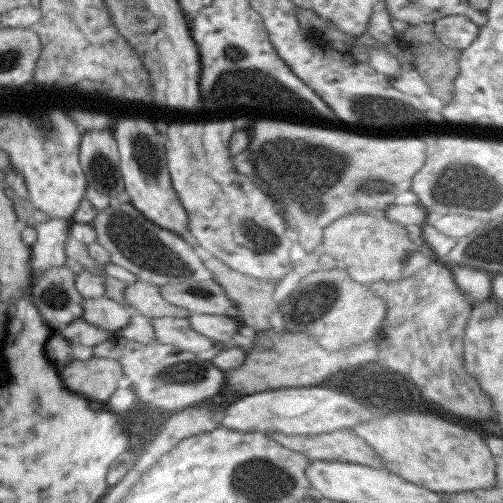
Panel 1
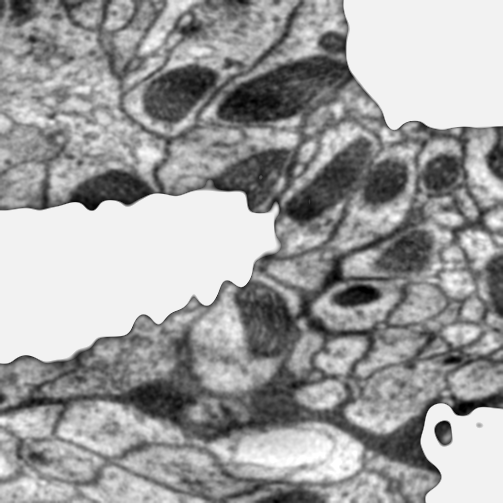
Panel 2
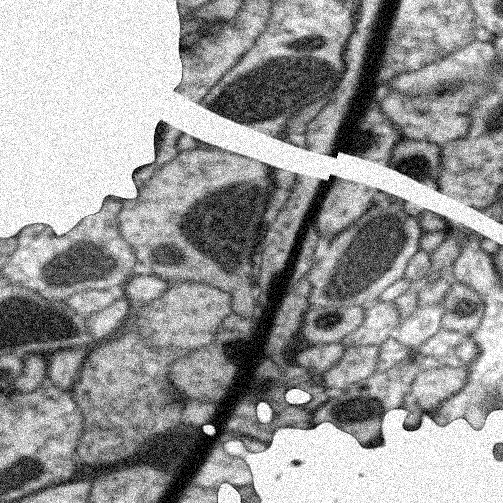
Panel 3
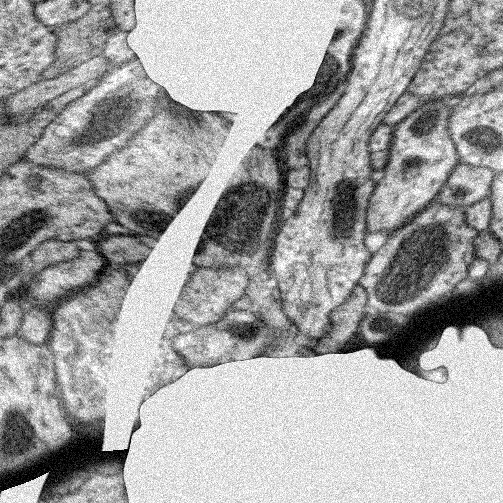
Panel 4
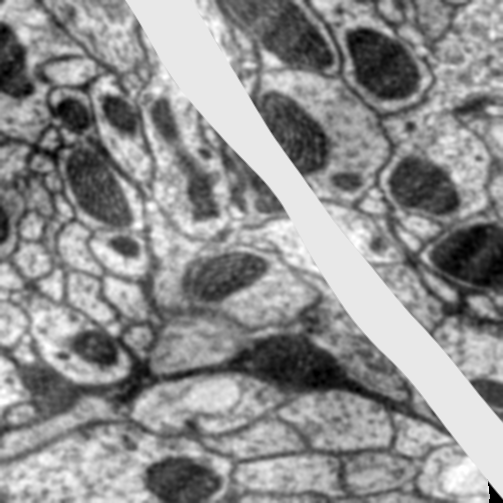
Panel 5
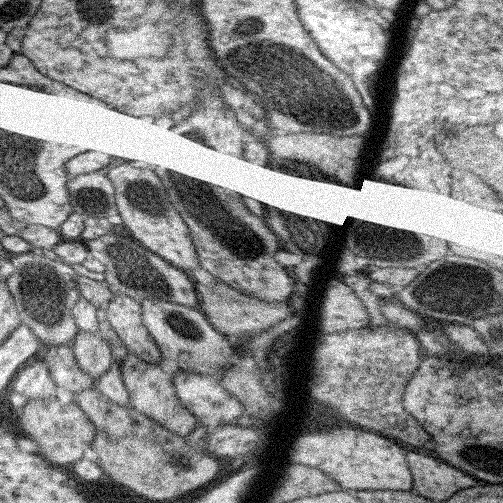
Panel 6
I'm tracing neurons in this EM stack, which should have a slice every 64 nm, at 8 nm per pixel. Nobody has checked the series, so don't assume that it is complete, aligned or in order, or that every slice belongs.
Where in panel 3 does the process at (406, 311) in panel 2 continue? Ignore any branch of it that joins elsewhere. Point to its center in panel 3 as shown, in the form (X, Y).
(378, 322)

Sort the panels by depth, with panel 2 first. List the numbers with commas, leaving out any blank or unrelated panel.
2, 6, 5, 1, 3, 4

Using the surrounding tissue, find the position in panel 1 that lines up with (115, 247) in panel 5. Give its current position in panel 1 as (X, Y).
(193, 294)

